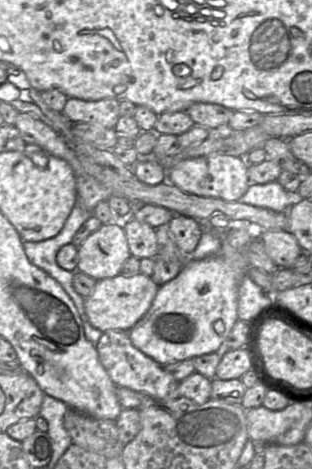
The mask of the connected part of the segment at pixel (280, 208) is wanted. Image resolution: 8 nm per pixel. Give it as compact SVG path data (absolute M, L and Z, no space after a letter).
M277 181L250 184L239 202L275 212L287 212L290 207L290 192L286 191Z

